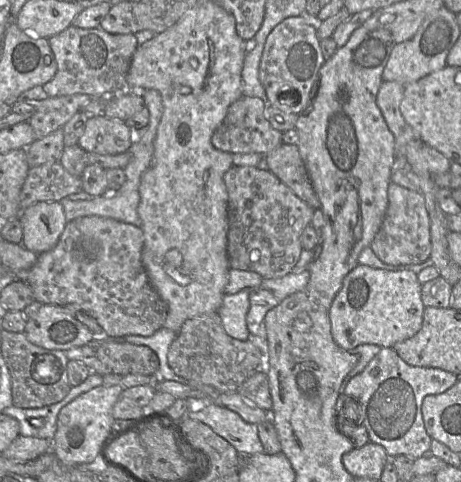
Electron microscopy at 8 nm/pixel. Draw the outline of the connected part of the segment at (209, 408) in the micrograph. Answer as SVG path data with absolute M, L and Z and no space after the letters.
M186 398L190 401L190 410L188 415L194 420L198 420L208 425L216 434L227 440L242 456L248 456L263 453L264 448L258 436L258 424L252 424L245 421L238 413L210 403L199 403L198 399Z

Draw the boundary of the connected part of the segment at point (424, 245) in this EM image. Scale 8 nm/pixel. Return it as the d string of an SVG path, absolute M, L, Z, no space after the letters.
M394 182L389 184L386 214L370 248L380 260L391 265L420 264L430 259L430 218L422 192L409 190Z

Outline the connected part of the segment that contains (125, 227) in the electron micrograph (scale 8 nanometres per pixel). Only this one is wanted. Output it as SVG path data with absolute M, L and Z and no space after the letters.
M94 215L76 218L67 222L57 244L51 250L38 254L38 259L35 265L26 273L24 279L18 280L24 281L30 286L33 291L34 299L37 302L59 306L76 305L88 309L93 313L97 322L102 327L104 334L108 337L122 337L126 335L150 336L159 330L166 321L168 315L168 304L160 297L149 281L148 275L142 264L143 246L144 234L141 227L112 218Z

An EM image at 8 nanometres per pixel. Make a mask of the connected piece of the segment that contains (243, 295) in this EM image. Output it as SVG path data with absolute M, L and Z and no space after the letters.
M242 290L235 294L226 294L218 310L226 333L242 341L250 337L246 321L250 307L249 293L249 290Z

